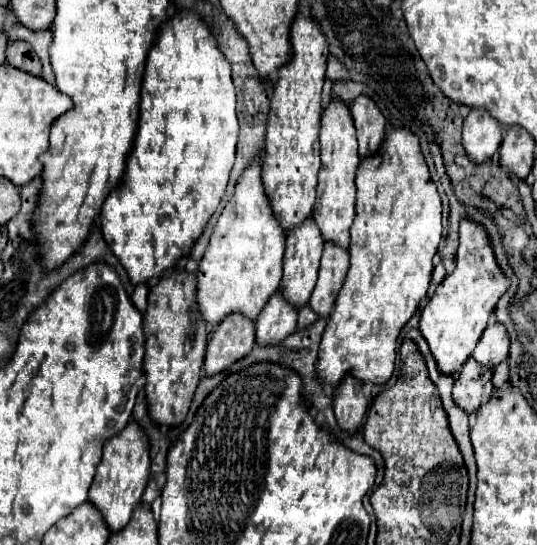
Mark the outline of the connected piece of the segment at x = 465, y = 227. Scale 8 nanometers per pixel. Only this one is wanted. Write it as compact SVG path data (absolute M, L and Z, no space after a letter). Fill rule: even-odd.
M462 219L456 267L442 281L442 285L438 285L434 297L420 313L420 333L426 339L442 375L456 377L460 373L462 365L478 345L482 331L488 325L490 313L494 311L498 299L508 287L510 279L502 273L496 263L486 231L478 223Z

